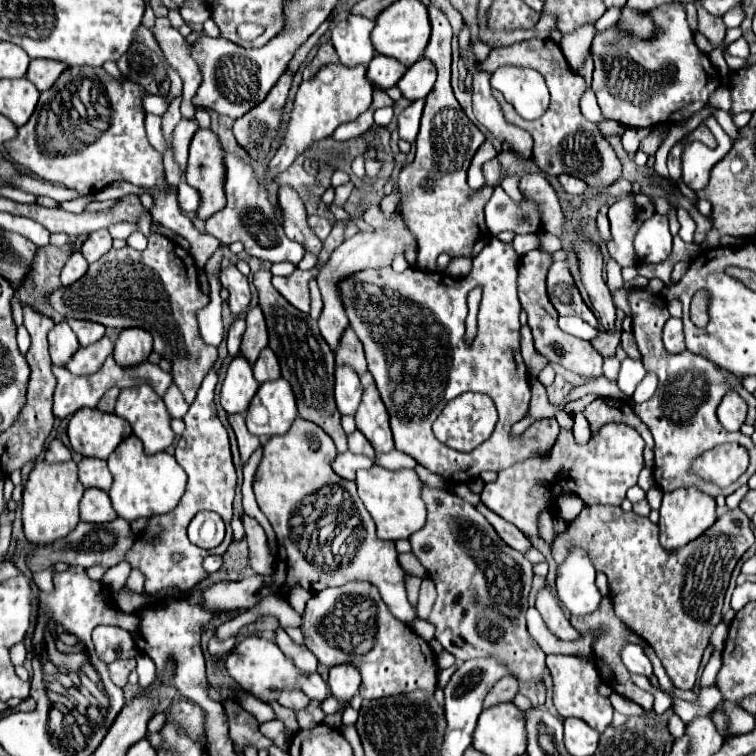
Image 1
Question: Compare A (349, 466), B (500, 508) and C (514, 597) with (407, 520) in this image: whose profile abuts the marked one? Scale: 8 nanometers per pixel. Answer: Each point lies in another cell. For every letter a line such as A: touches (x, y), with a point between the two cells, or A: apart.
A: touches (361, 469)
B: apart
C: touches (425, 512)

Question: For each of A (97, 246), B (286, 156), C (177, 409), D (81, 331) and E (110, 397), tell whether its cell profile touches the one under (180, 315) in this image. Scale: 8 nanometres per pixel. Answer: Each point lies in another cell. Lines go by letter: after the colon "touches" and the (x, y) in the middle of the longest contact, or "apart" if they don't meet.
A: touches (100, 257)
B: apart
C: touches (181, 394)
D: touches (87, 320)
E: apart

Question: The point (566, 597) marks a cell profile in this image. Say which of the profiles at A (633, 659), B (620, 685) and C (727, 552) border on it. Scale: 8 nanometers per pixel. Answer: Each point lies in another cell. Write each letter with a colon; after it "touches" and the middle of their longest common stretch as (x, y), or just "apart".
A: apart
B: touches (590, 613)
C: touches (586, 552)

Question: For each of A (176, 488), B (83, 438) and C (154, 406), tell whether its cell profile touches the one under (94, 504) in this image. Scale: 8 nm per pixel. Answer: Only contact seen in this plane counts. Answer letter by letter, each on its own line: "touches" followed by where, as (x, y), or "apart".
A: touches (112, 504)
B: apart
C: apart

